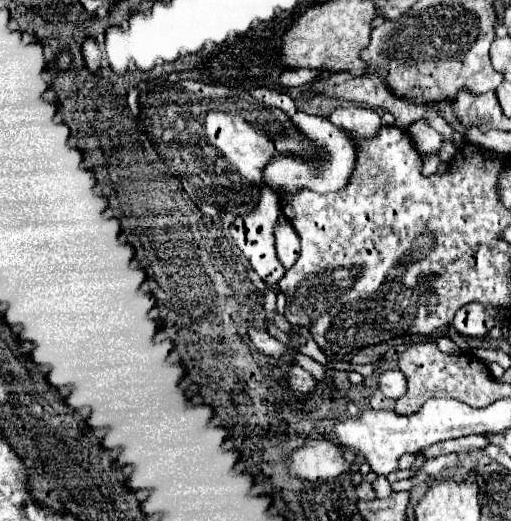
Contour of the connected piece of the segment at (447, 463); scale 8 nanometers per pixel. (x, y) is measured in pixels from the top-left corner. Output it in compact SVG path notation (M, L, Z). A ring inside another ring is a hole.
M455 453L449 455L441 455L438 458L428 459L425 464L418 470L428 475L437 477L441 475L447 468L453 466L458 457Z

